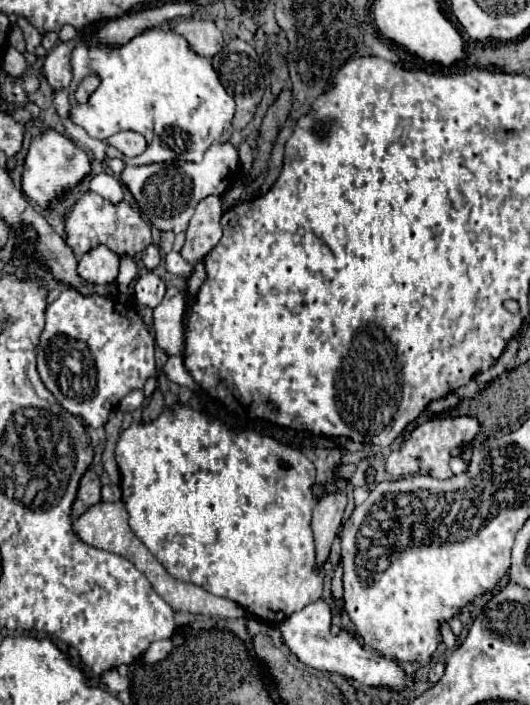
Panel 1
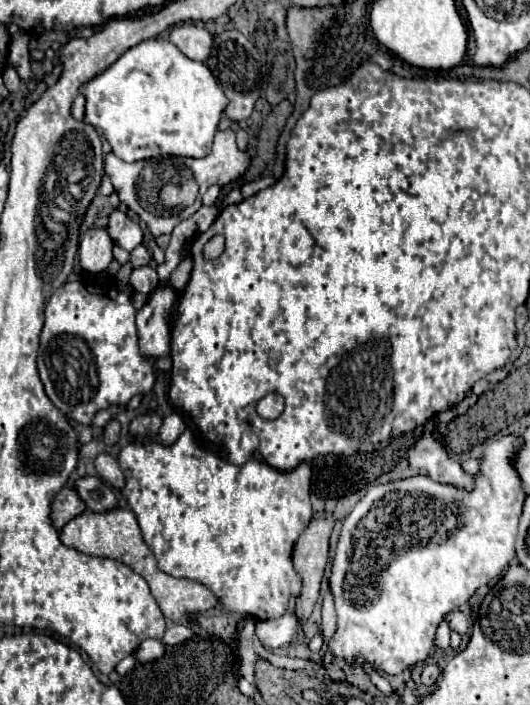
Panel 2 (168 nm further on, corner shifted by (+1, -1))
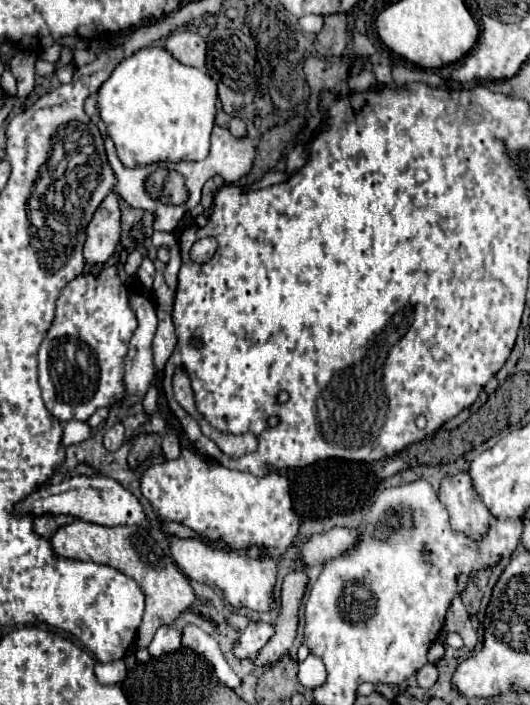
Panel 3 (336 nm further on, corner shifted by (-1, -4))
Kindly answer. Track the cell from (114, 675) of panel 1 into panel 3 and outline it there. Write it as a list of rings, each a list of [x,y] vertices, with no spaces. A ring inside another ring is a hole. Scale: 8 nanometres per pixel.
[[[109,661],[109,663],[99,663],[95,665],[95,677],[101,685],[115,685],[125,679],[125,663],[119,661]]]

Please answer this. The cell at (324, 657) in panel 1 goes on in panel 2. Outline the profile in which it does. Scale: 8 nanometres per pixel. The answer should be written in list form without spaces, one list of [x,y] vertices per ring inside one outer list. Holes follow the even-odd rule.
[[[283,614],[281,618],[257,622],[257,636],[271,650],[285,650],[293,646],[301,634],[303,626],[295,614]]]

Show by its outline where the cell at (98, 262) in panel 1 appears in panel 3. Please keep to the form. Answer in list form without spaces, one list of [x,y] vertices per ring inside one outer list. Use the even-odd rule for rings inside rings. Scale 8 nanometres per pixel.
[[[111,191],[87,225],[87,239],[83,249],[85,261],[89,265],[105,263],[115,253],[119,237],[121,237],[119,195]]]

